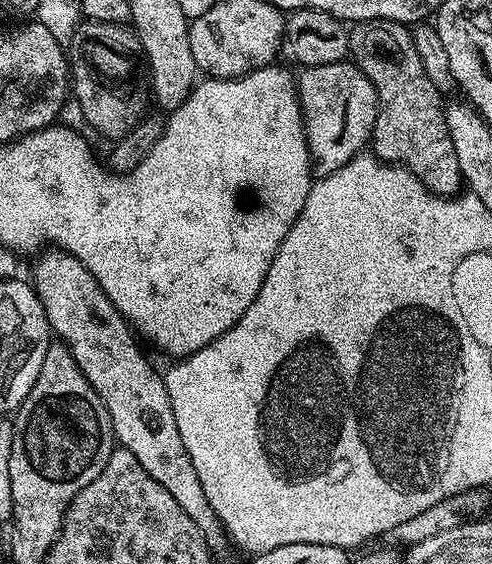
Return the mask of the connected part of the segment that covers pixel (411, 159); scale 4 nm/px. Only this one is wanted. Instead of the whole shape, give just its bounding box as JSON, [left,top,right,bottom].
[349,19,463,195]

